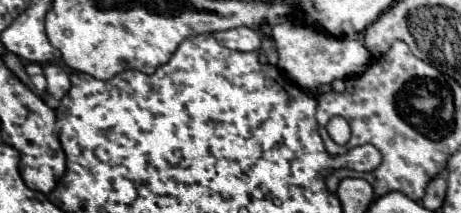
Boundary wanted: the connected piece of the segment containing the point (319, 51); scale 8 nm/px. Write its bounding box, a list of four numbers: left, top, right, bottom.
[273,23,371,93]

